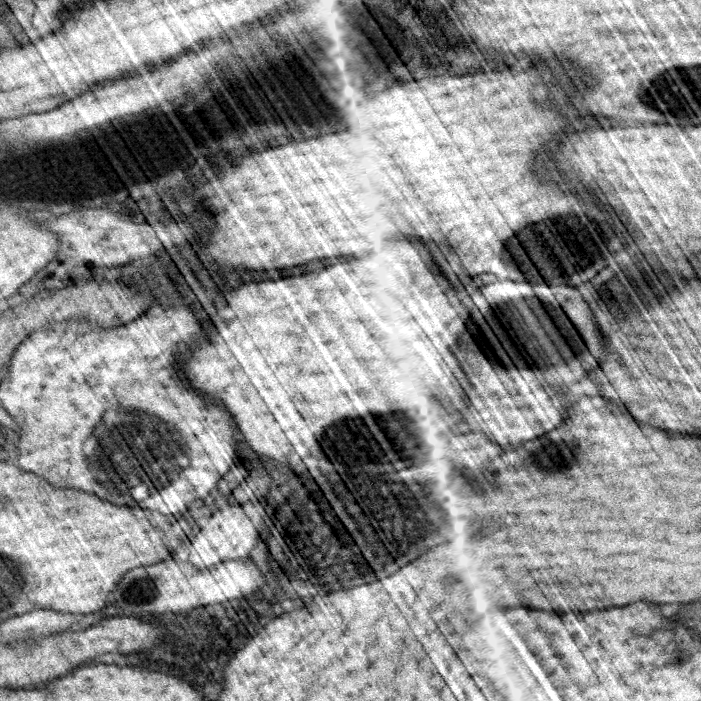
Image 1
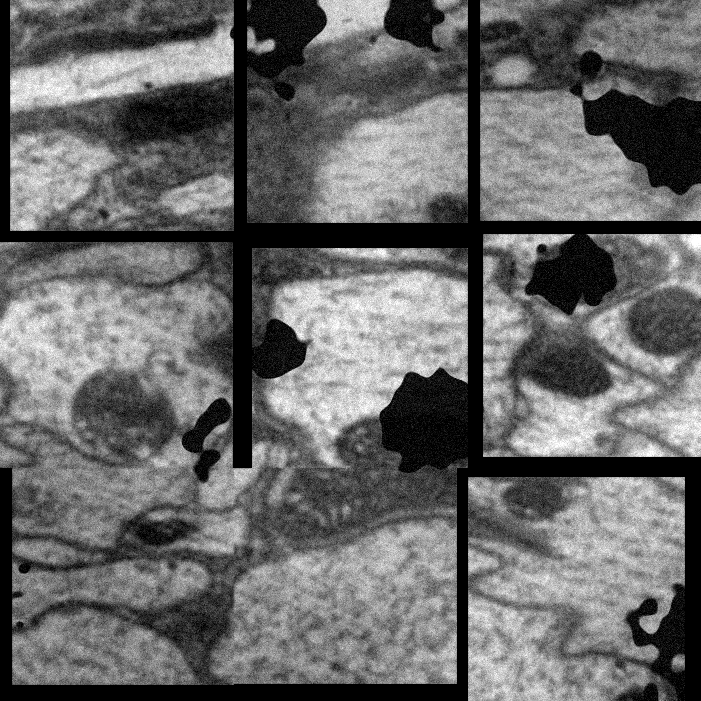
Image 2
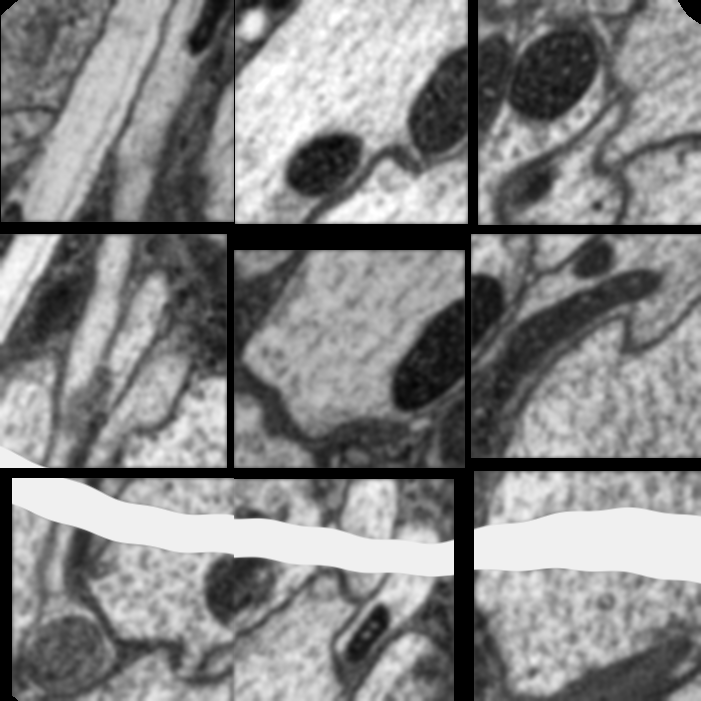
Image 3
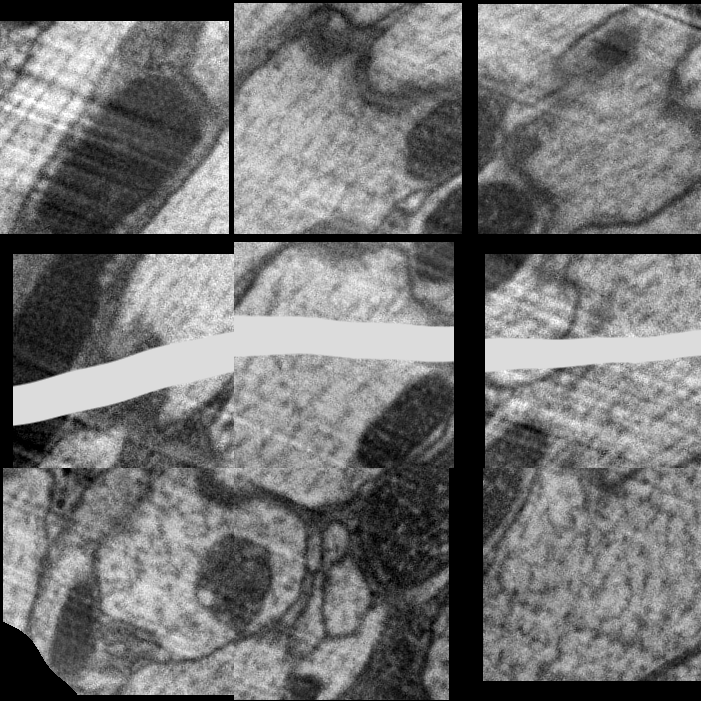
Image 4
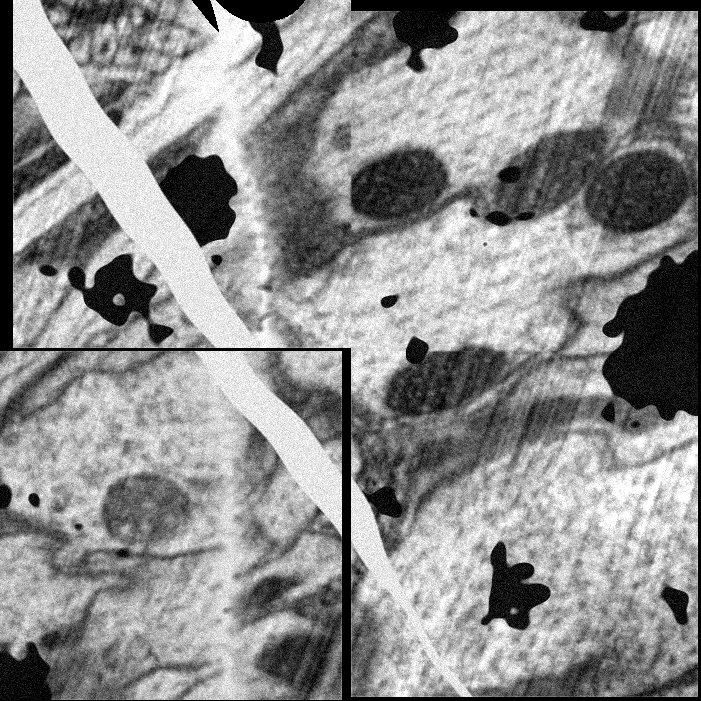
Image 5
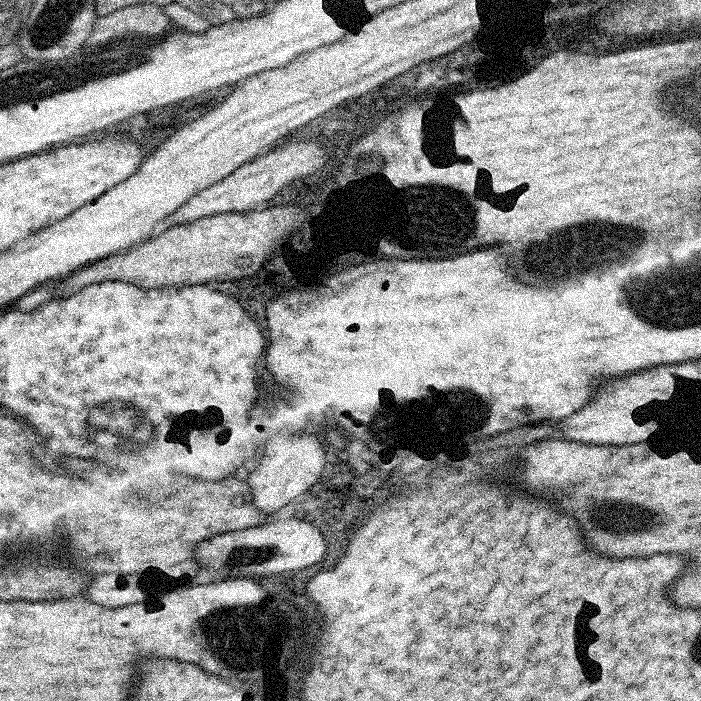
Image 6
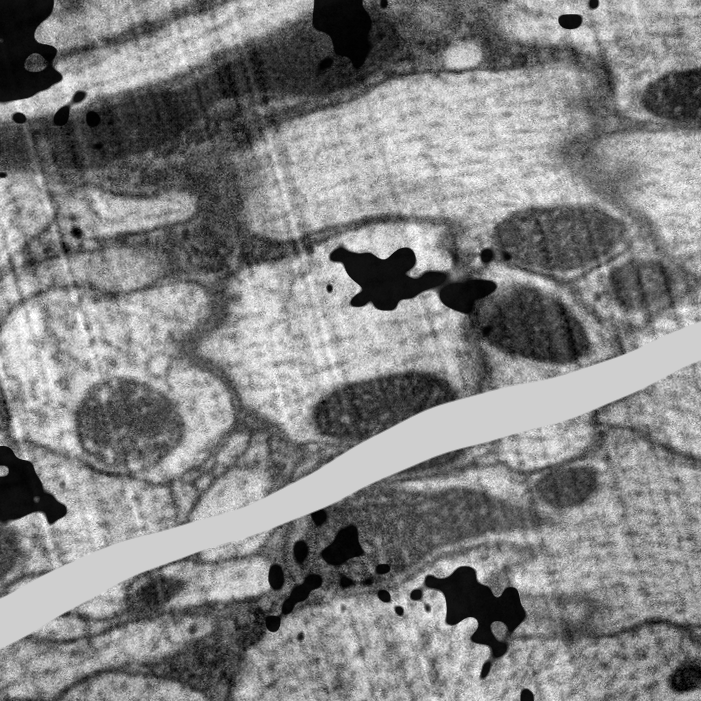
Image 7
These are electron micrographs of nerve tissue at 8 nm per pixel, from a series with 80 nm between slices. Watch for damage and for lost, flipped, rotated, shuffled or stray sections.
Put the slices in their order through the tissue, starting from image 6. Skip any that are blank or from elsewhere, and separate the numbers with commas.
6, 5, 3, 2, 7, 1, 4

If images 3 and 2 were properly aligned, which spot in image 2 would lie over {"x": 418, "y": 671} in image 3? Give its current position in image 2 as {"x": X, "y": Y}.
{"x": 186, "y": 596}

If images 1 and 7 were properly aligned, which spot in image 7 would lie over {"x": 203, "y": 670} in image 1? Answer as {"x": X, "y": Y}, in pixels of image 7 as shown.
{"x": 205, "y": 672}

